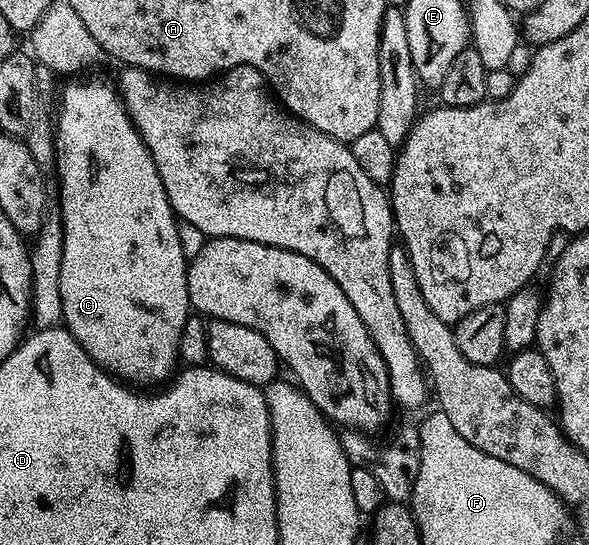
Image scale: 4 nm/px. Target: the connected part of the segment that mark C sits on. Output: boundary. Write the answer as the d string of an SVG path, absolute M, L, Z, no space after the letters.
M72 79L72 80L71 80L71 81L70 81L70 82L67 82L67 83L71 83L71 82L72 82L72 84L67 84L67 85L65 85L65 86L64 86L64 88L63 88L63 93L61 93L61 94L60 94L60 96L59 96L59 117L57 117L57 118L56 118L56 120L55 120L55 124L54 124L54 123L53 123L53 135L54 135L54 137L55 137L55 158L54 158L54 161L53 161L53 169L54 169L54 168L55 168L55 172L56 172L56 174L57 174L57 175L59 175L59 212L60 212L60 213L59 213L59 212L58 212L58 215L59 215L59 216L60 216L60 217L61 217L61 219L62 219L62 222L63 222L63 253L62 253L62 254L61 254L61 270L60 270L60 271L59 271L59 304L60 304L60 305L61 305L61 306L62 306L62 307L63 307L63 319L62 319L62 323L63 323L63 324L64 324L64 325L65 325L65 327L66 327L66 329L67 329L67 331L69 331L69 332L71 332L71 333L72 333L72 334L73 334L73 338L77 338L77 342L81 342L81 346L82 346L82 347L83 347L83 349L84 349L84 350L85 350L85 354L89 354L89 358L93 358L93 359L94 359L94 360L96 360L96 362L97 362L97 363L98 363L98 364L99 364L99 365L101 365L101 367L103 367L103 369L105 369L105 370L106 370L106 372L110 372L110 373L111 373L111 375L112 375L112 376L114 376L114 377L116 377L116 378L118 378L118 379L120 379L120 380L122 380L122 381L124 381L124 382L126 382L126 383L127 383L127 384L128 384L128 385L131 385L131 386L159 386L159 385L162 385L162 384L163 384L163 383L164 383L164 382L167 382L167 381L170 381L170 380L171 380L171 379L172 379L172 377L174 377L174 376L175 376L175 375L176 375L176 372L177 372L177 367L176 367L176 368L175 368L175 364L176 364L176 365L177 365L177 361L178 361L178 360L179 360L179 343L180 343L180 342L181 342L181 326L185 326L185 322L186 322L186 321L187 321L187 318L188 318L188 315L189 315L189 313L190 313L190 312L191 312L191 311L192 311L192 306L191 306L191 299L190 299L190 298L189 298L189 290L188 290L188 289L187 289L187 265L188 265L188 263L189 263L189 261L188 261L188 258L187 258L187 256L186 256L186 254L184 254L184 253L183 253L183 247L182 247L182 246L181 246L181 238L180 238L180 237L179 237L179 220L178 220L178 219L177 219L177 217L176 217L176 214L175 214L175 211L173 211L173 210L172 210L172 209L171 209L171 203L170 203L170 202L169 202L169 198L168 198L168 197L167 197L167 195L166 195L166 194L165 194L165 186L164 186L164 185L163 185L163 183L162 183L162 182L161 182L161 174L157 174L157 166L156 166L156 165L155 165L155 163L154 163L154 162L153 162L153 154L149 154L149 150L148 150L148 149L147 149L147 147L146 147L146 146L145 146L145 142L144 142L144 141L143 141L143 139L142 139L142 138L141 138L141 134L140 134L140 133L139 133L139 132L138 132L138 130L137 130L137 129L136 129L136 128L135 128L135 124L134 124L134 122L133 122L133 121L131 121L131 115L129 115L129 113L128 113L128 112L127 112L127 107L125 107L125 106L124 106L124 104L123 104L123 100L122 100L122 98L120 98L120 96L119 96L119 89L118 89L118 87L116 87L116 85L115 85L115 84L114 84L114 83L111 83L111 84L106 84L106 82L105 82L105 81L103 81L103 80L75 80L75 81L74 81L74 80L75 80L75 79Z

